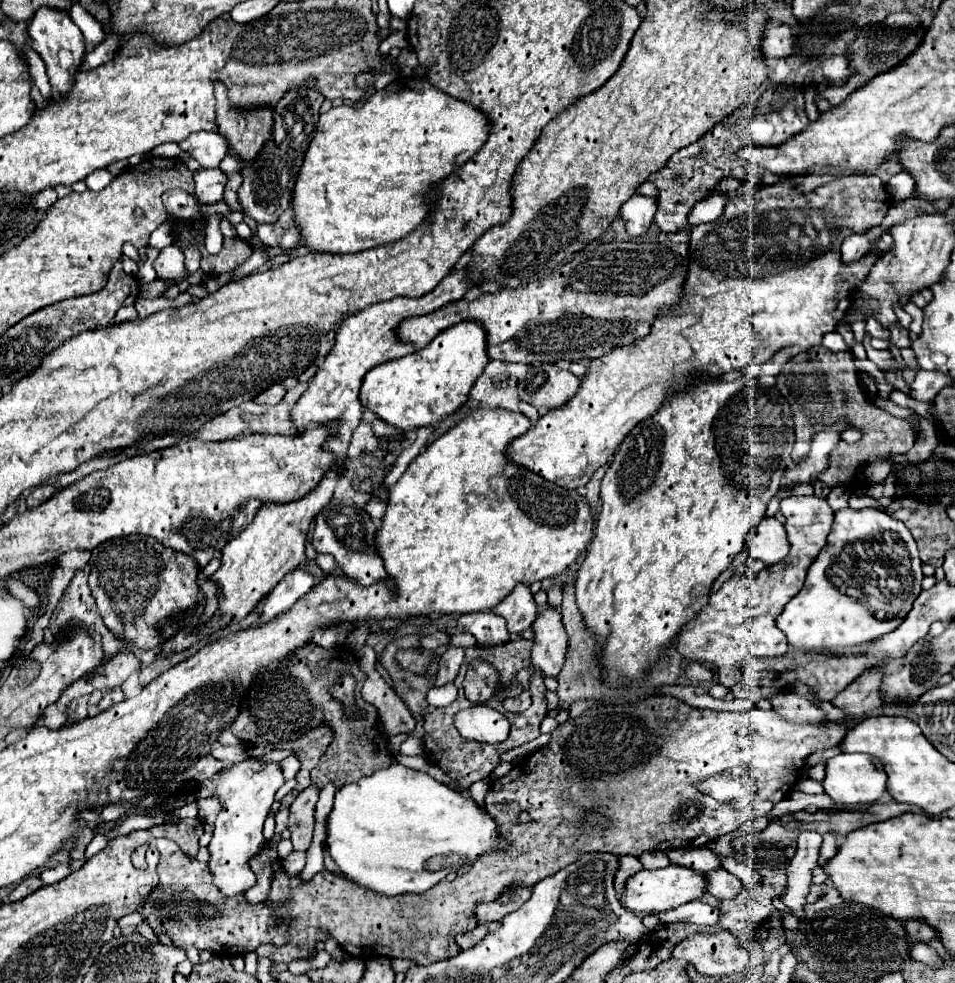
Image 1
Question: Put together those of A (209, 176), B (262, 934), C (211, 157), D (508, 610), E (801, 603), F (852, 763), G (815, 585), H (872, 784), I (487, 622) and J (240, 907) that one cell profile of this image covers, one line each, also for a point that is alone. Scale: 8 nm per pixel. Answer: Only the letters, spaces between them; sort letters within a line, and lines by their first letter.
A
B J
C
D
E G
F H
I

